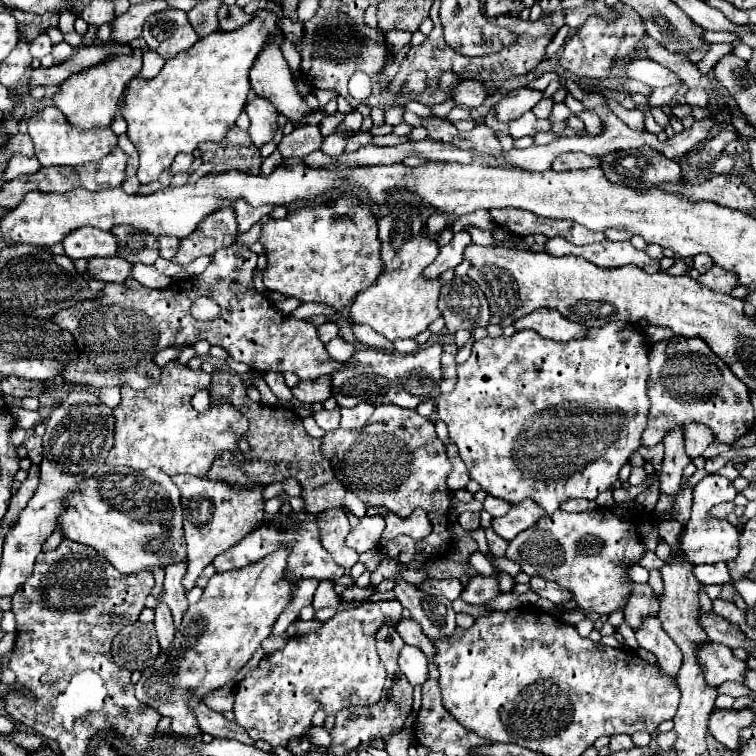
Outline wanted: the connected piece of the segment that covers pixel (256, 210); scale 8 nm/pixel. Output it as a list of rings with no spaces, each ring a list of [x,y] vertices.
[[[236,199],[236,203],[234,203],[234,211],[236,211],[236,219],[238,219],[238,233],[248,231],[254,223],[258,223],[262,217],[266,217],[272,209],[274,209],[274,205],[250,207],[244,199]]]

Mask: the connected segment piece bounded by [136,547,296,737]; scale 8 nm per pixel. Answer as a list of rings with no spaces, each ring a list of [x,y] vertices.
[[[278,547],[274,553],[266,555],[254,565],[216,573],[208,581],[202,599],[196,605],[188,607],[186,621],[182,621],[182,629],[176,631],[174,653],[168,657],[158,657],[170,661],[166,661],[166,671],[142,671],[142,679],[136,683],[136,697],[138,701],[158,709],[164,717],[170,717],[174,735],[196,737],[200,733],[194,713],[182,699],[182,691],[190,687],[196,691],[196,697],[202,699],[202,695],[214,691],[216,687],[234,681],[238,669],[252,659],[254,651],[270,635],[278,615],[292,605],[296,581],[290,581],[286,577],[290,551],[292,547]]]

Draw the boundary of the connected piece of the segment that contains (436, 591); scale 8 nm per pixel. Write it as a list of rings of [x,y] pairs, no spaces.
[[[428,579],[426,583],[420,585],[420,589],[430,595],[440,595],[440,597],[446,597],[448,601],[454,601],[462,593],[462,583],[460,583],[460,579],[444,579],[444,581]]]

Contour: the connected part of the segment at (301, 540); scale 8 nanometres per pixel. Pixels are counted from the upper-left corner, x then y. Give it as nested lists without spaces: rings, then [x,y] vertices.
[[[316,521],[302,523],[298,531],[292,533],[292,569],[288,569],[290,577],[298,579],[336,579],[344,575],[344,567],[340,567],[330,553],[320,543],[320,527]]]

